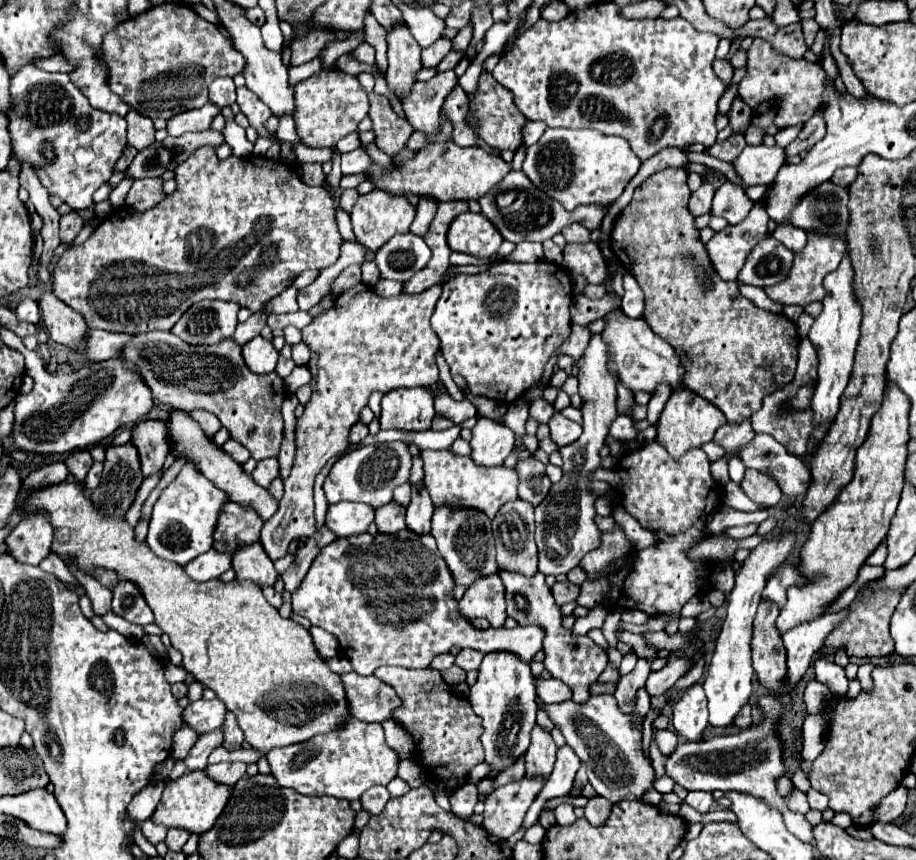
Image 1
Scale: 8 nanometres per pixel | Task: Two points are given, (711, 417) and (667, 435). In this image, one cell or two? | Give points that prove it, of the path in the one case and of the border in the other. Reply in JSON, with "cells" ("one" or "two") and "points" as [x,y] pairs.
{"cells":"one","points":[[687,423]]}

